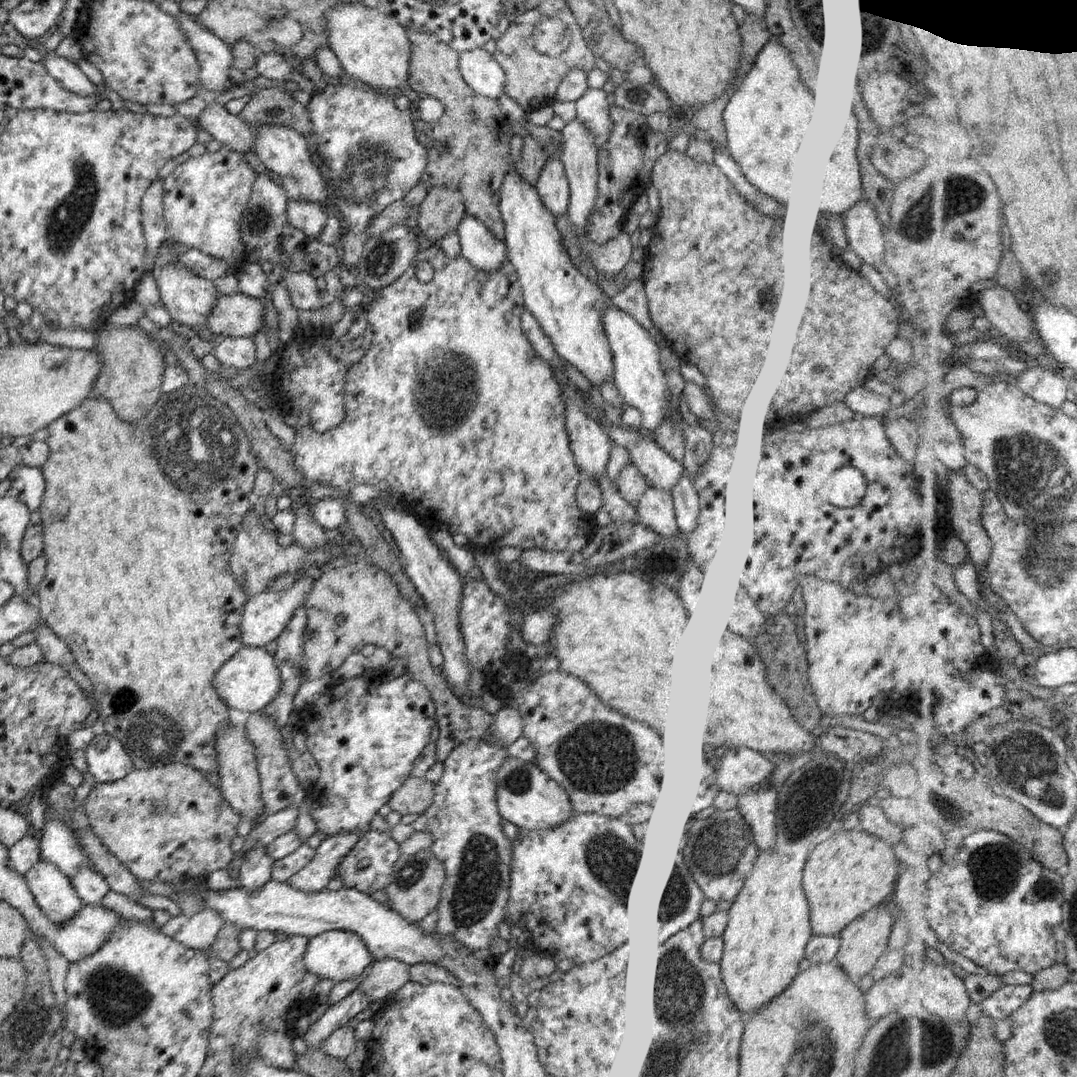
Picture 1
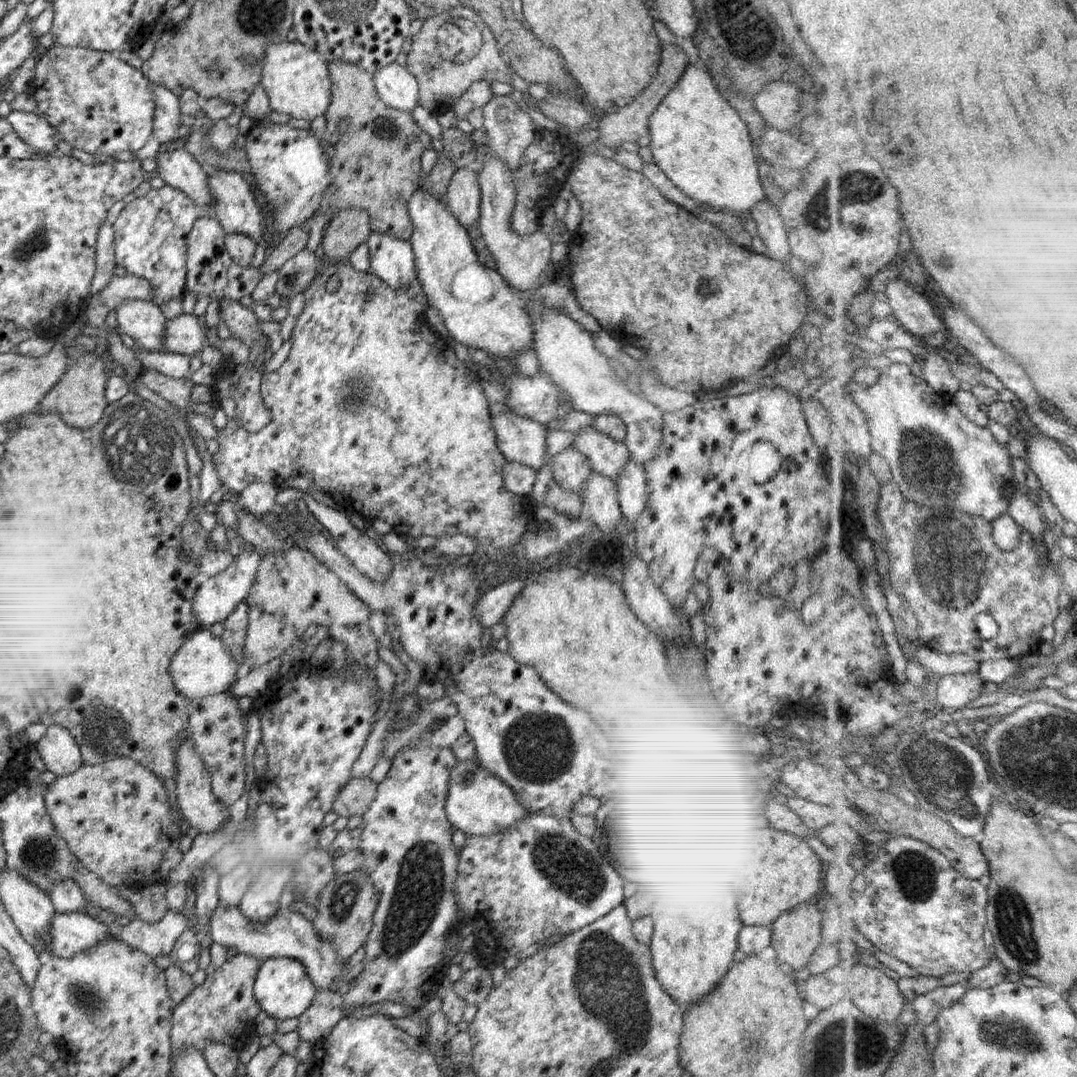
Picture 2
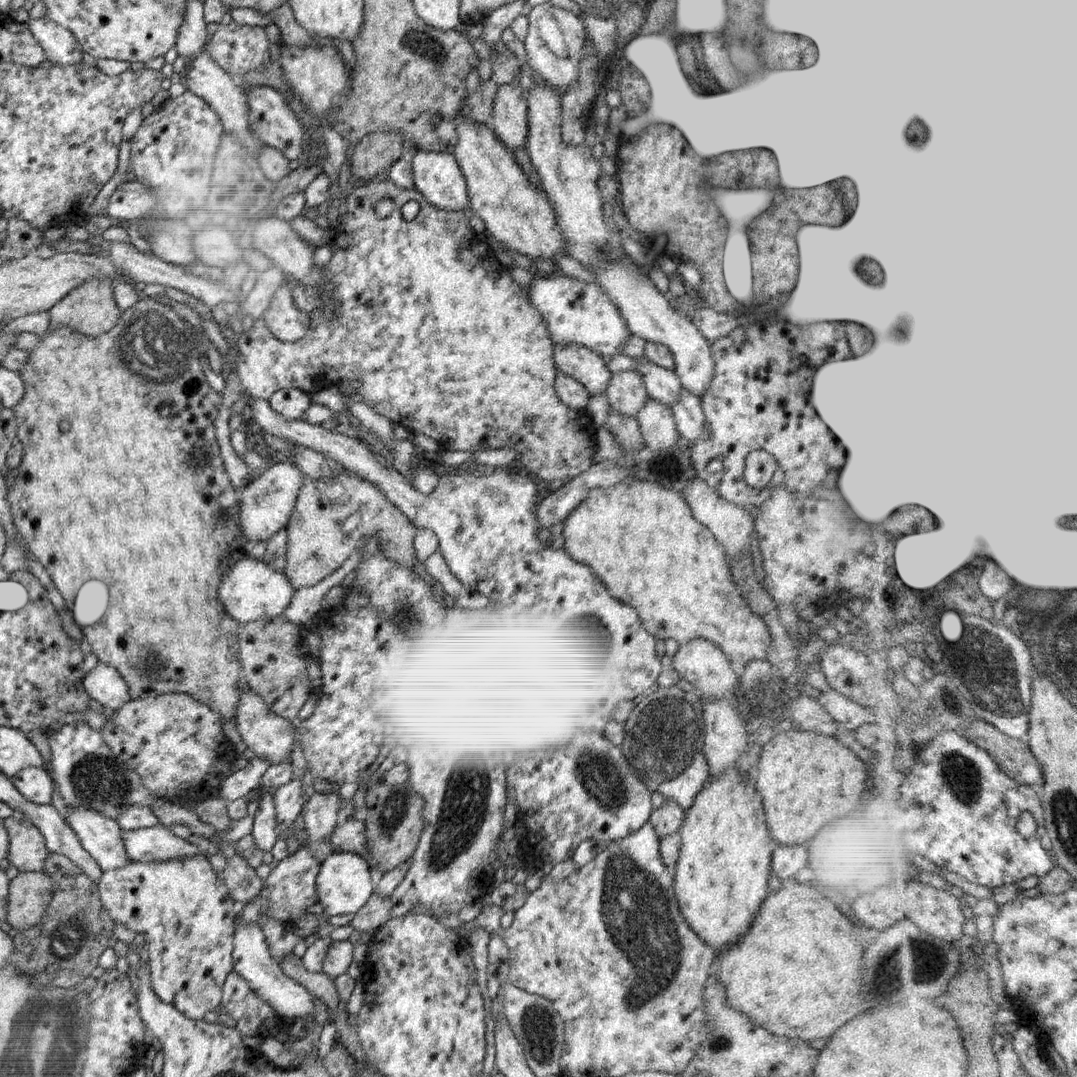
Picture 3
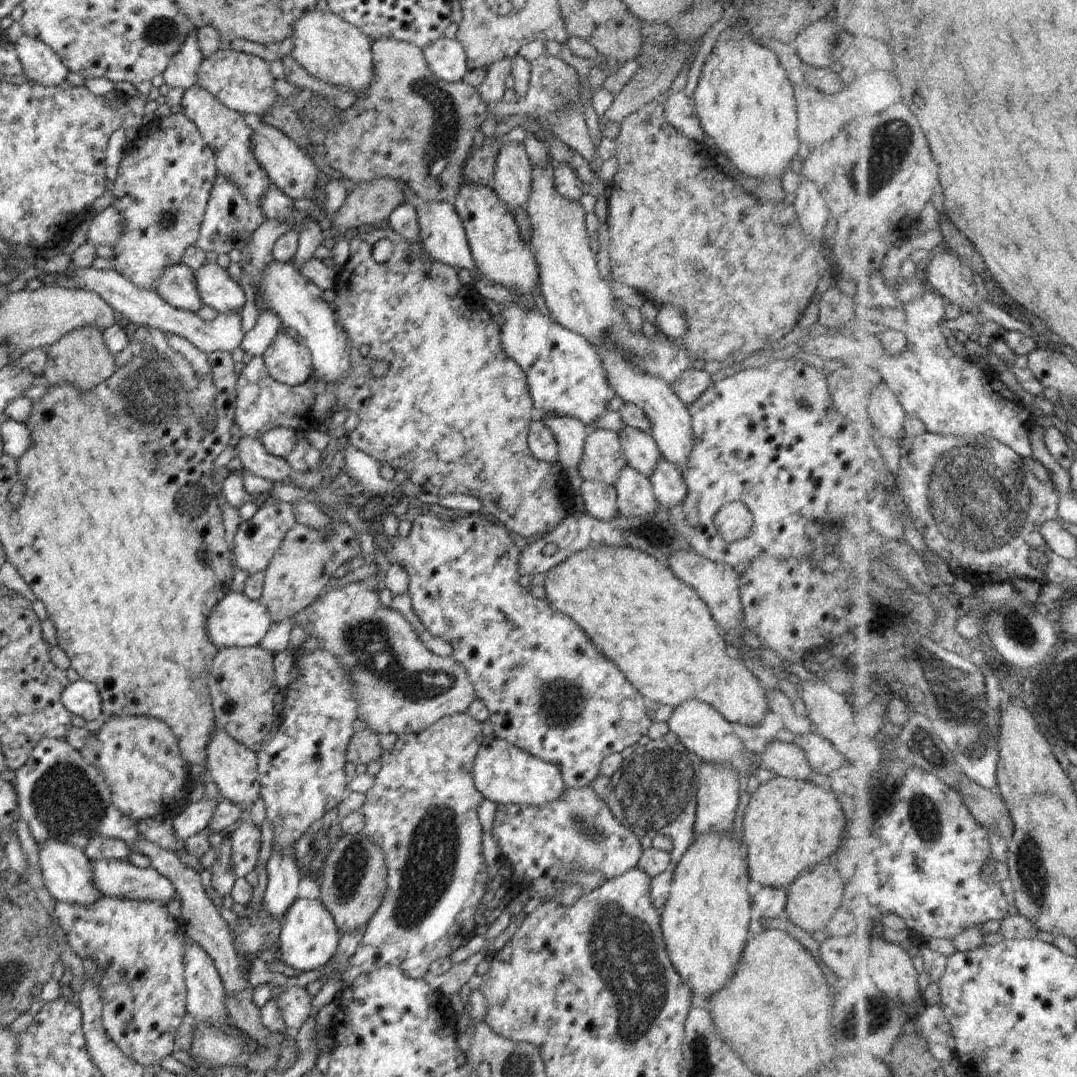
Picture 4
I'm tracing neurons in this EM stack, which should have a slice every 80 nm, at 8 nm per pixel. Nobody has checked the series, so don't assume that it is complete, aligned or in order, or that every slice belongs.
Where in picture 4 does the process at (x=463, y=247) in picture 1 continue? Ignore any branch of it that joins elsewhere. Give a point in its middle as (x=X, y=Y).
(x=443, y=238)

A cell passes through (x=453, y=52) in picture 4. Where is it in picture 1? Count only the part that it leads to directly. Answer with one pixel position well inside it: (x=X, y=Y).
(x=480, y=70)

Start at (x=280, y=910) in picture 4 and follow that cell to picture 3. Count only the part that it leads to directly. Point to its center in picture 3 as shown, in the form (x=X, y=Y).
(x=321, y=811)

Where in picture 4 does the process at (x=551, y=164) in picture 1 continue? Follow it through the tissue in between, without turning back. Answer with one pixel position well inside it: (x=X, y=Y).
(x=512, y=181)

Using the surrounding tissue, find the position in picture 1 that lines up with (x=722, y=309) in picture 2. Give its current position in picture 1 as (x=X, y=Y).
(x=805, y=328)

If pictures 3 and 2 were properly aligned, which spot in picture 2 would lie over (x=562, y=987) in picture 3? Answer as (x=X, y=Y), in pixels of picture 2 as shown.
(x=533, y=1067)

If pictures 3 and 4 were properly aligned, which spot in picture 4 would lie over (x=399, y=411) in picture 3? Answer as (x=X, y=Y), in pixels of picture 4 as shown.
(x=384, y=453)

